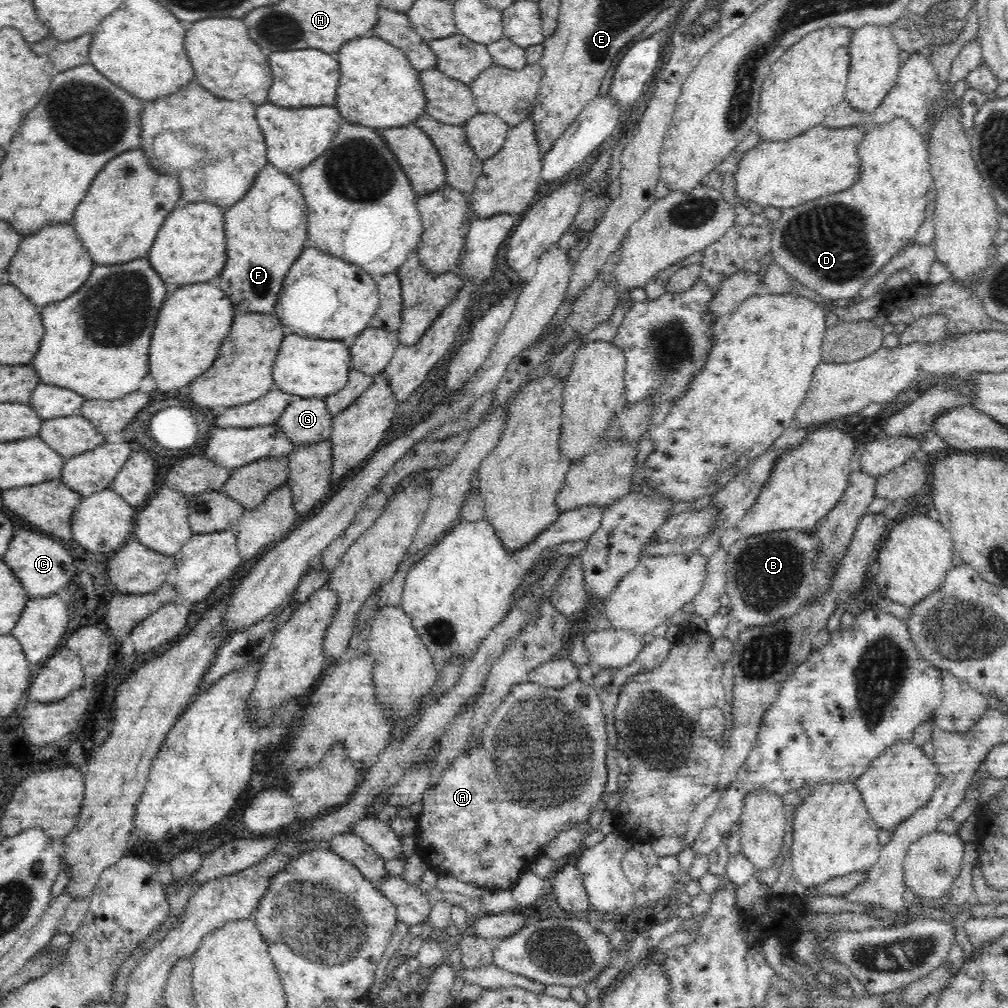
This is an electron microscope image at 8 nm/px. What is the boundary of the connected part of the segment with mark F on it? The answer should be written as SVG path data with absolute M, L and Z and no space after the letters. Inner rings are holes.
M268 163L256 176L256 182L248 190L248 194L244 194L244 198L234 203L228 213L224 213L224 226L228 238L228 266L220 274L220 288L232 301L236 312L274 313L282 282L292 262L296 262L296 258L302 254L308 238L307 203L300 192L300 186L296 186L286 173L282 174ZM290 214L298 214L298 224L288 228ZM277 216L278 225L274 221Z

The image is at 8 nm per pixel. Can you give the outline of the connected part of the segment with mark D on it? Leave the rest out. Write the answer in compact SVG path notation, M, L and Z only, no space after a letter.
M904 118L895 119L893 122L888 122L884 125L873 125L866 129L867 136L865 137L864 143L859 148L859 158L860 158L860 178L856 178L856 184L852 184L848 190L844 190L844 194L834 194L834 196L826 196L822 198L816 198L801 206L796 206L795 208L788 208L783 210L782 217L780 221L772 227L772 240L771 240L771 252L774 256L774 262L778 263L794 280L798 280L815 290L819 295L824 296L824 298L829 298L832 301L838 300L849 300L851 297L856 296L864 286L866 286L866 281L870 280L872 276L882 268L886 266L892 258L901 255L904 248L910 247L915 244L915 238L918 234L918 229L924 221L927 219L927 210L929 203L932 201L929 198L929 190L932 183L932 175L930 174L930 161L929 153L927 150L927 144L922 140L922 132L916 130L908 121Z

